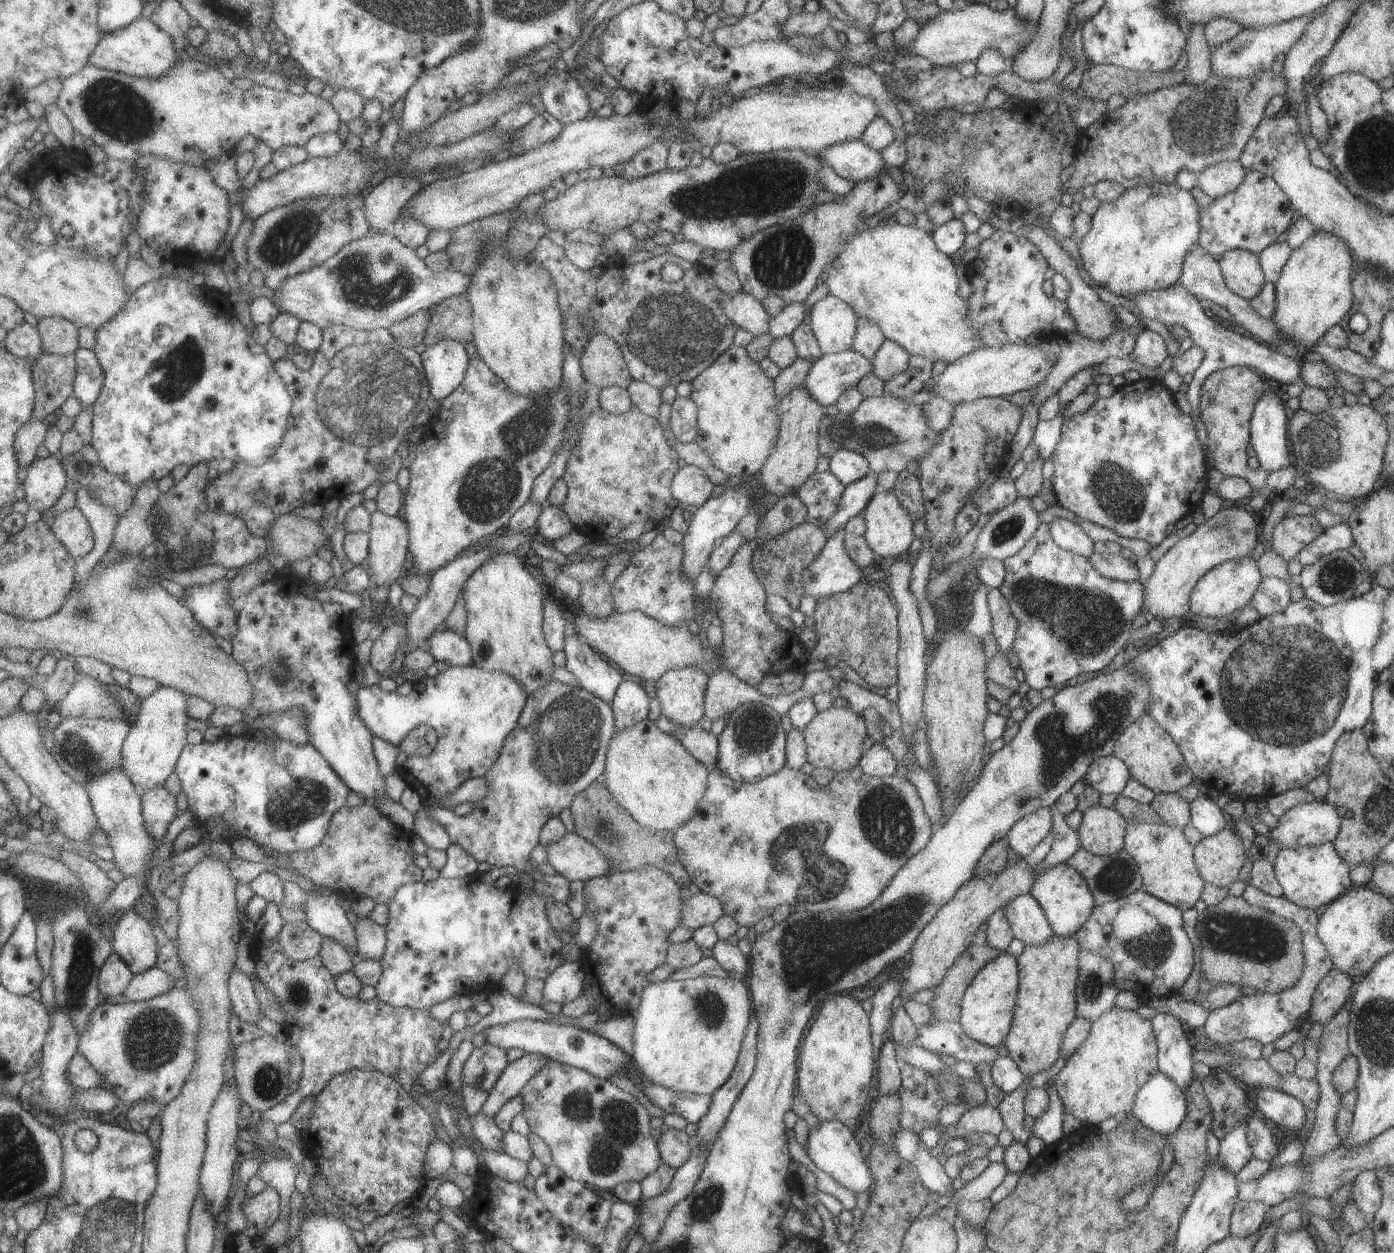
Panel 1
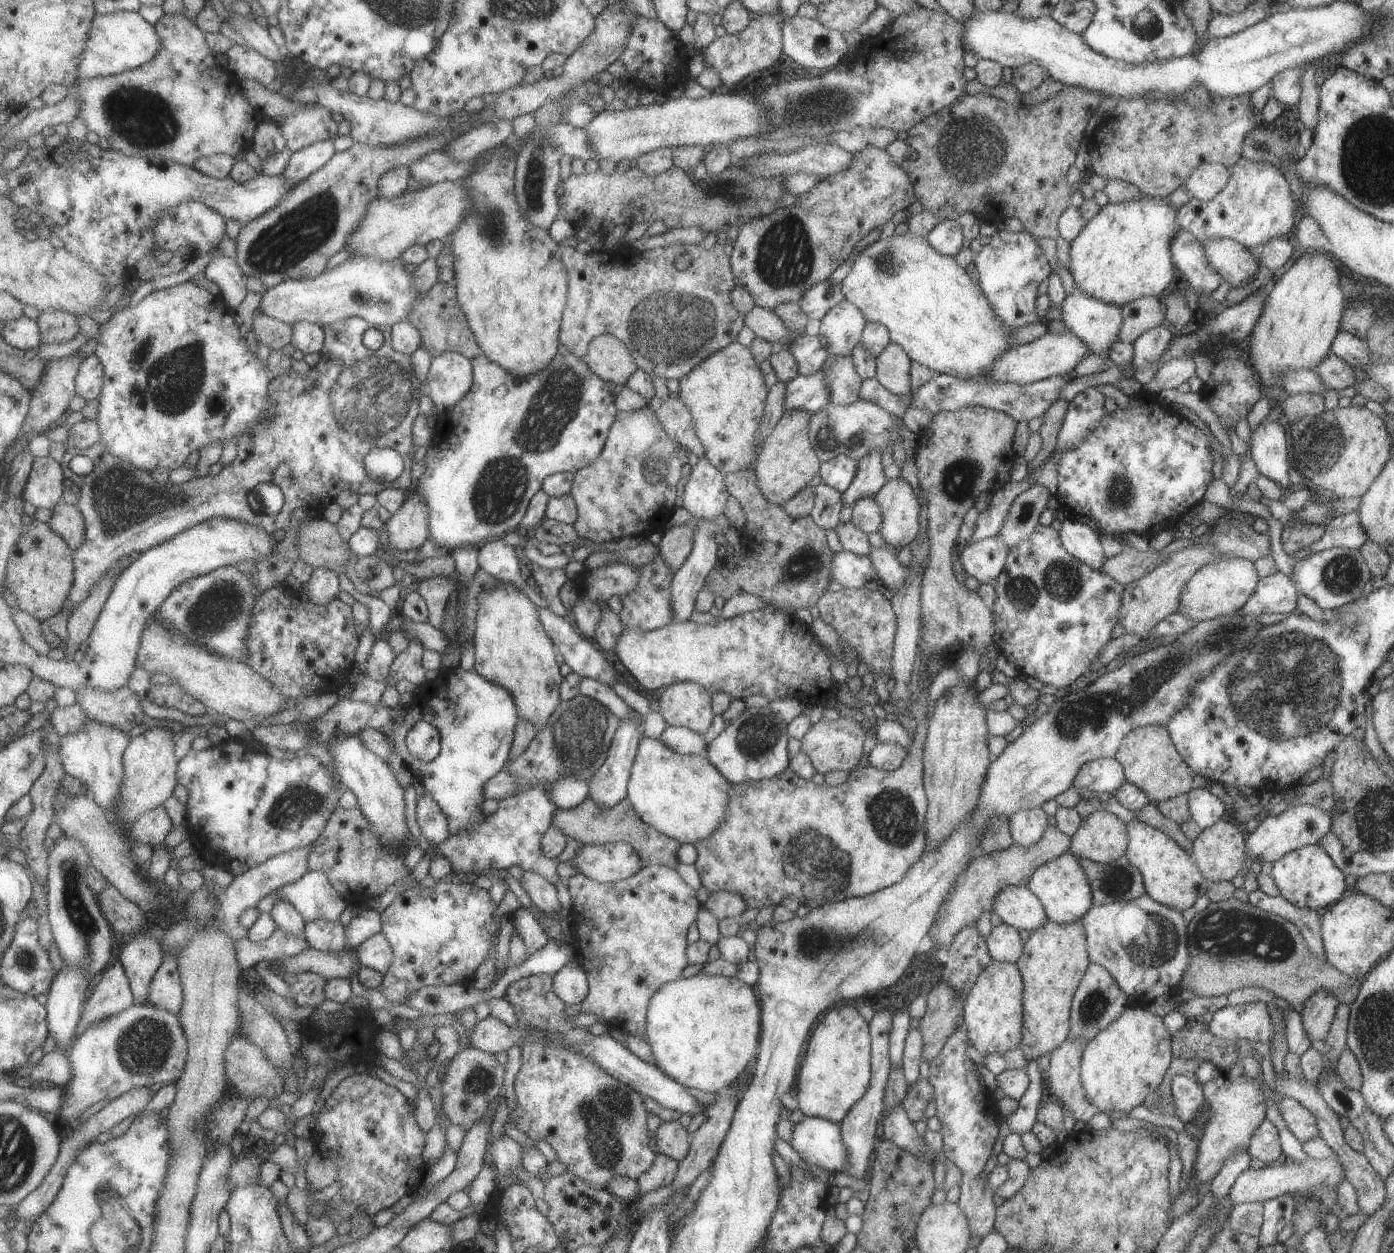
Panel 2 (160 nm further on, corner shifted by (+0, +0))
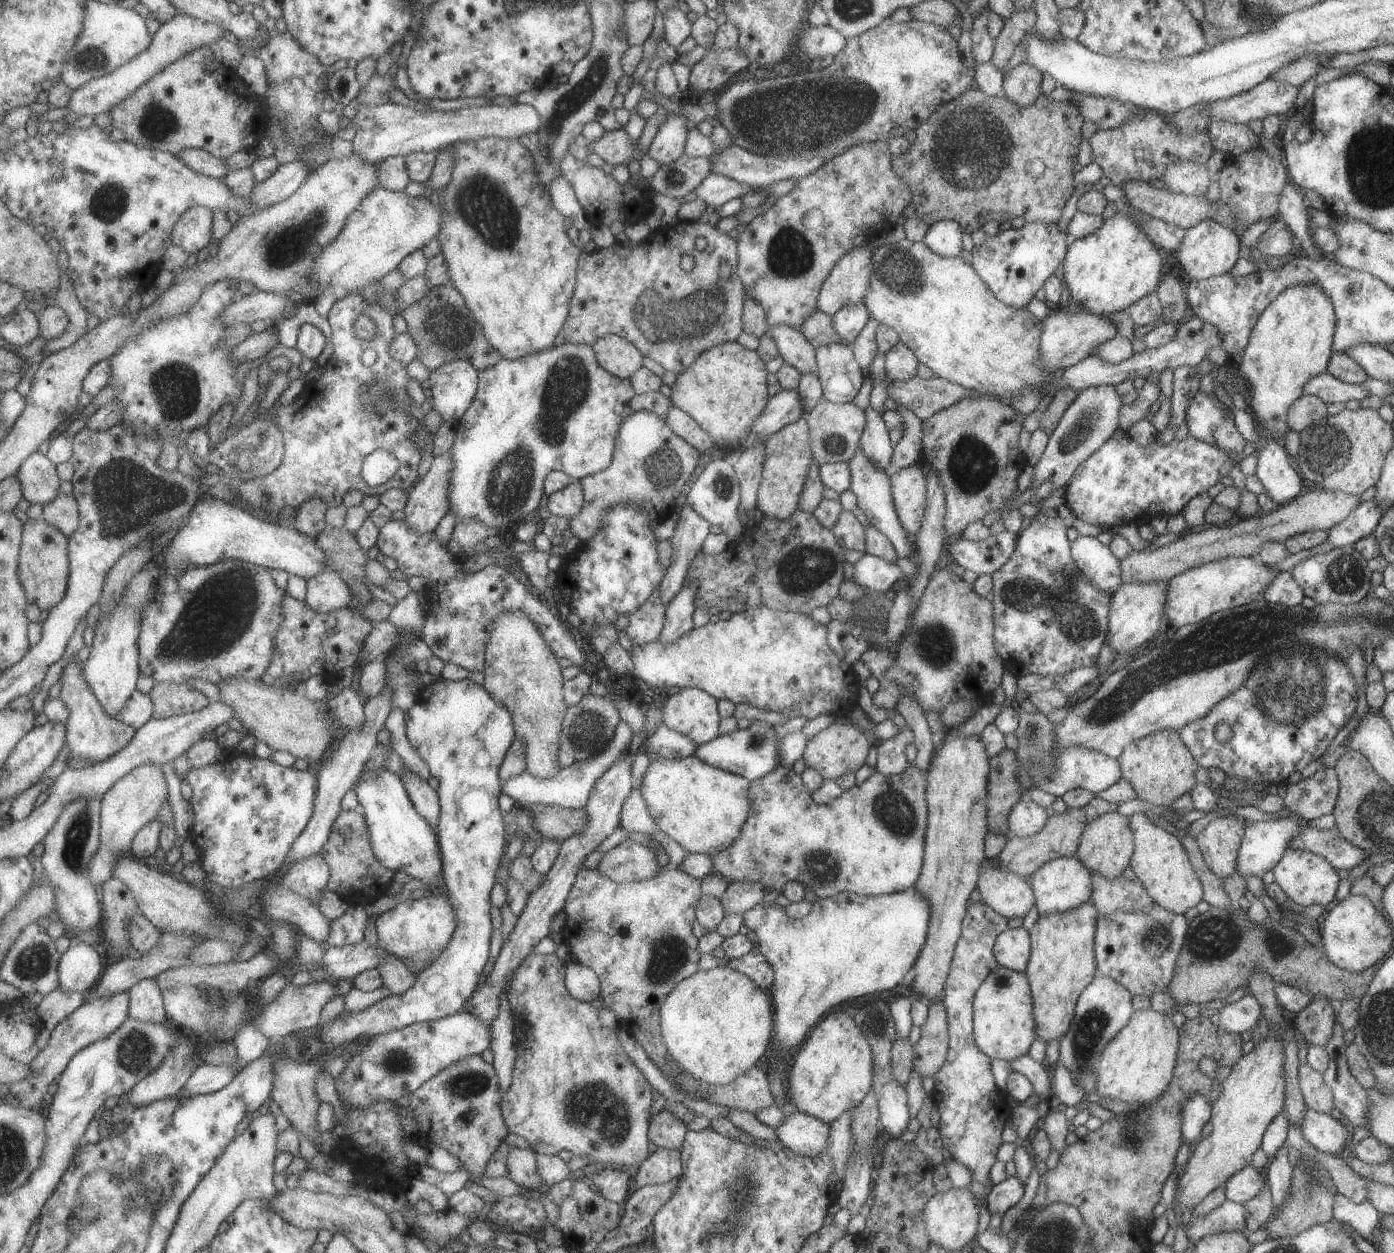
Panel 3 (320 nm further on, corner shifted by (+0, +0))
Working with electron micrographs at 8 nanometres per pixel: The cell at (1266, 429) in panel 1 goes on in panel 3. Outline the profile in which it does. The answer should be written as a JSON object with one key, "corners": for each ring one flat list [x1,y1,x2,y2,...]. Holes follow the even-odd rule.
{"corners":[[1269,438,1266,441,1267,445,1255,455,1255,476,1264,494,1279,506,1300,495,1302,476,1283,446]]}

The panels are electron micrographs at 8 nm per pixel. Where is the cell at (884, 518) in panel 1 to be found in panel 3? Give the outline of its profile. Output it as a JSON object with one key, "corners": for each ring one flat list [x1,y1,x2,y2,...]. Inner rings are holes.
{"corners":[[920,462,912,464,901,470,889,472,891,483,891,494,896,515,899,517,902,527,909,537,913,538,916,532,921,528,923,522,925,501,926,501,926,476,921,471]]}

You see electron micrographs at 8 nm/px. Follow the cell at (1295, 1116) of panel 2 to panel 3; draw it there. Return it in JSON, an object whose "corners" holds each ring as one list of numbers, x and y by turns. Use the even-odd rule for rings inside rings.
{"corners":[[1307,1109,1303,1116,1299,1130,1313,1148,1333,1156,1342,1153,1347,1131,1339,1121,1328,1113,1318,1113,1311,1109]]}

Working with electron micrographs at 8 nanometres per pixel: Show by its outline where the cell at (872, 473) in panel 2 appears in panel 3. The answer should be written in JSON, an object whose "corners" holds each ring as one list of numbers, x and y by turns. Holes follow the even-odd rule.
{"corners":[[867,407,863,412,864,427,860,434,859,447,872,463,890,472,892,449,887,435,889,424,883,419,883,414,871,407]]}

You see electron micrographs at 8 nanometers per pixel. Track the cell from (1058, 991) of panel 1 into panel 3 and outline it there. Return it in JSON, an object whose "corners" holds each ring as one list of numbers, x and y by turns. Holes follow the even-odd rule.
{"corners":[[1087,900,1062,913,1040,915,1028,930,1030,955,1024,973,1032,994,1036,1038,1045,1040,1046,1044,1051,1039,1059,1039,1062,1034,1067,1032,1079,994,1095,978,1097,970,1094,959,1094,932,1097,917,1098,910,1091,900]]}

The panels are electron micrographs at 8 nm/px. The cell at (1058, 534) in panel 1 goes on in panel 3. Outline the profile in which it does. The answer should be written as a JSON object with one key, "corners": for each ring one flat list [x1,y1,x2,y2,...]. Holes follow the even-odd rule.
{"corners":[[1079,535,1070,542,1069,554,1082,579,1099,591,1112,595,1123,583,1119,561,1097,538]]}

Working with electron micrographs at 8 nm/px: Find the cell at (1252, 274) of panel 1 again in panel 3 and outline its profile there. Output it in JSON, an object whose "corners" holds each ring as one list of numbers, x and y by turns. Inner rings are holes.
{"corners":[[1207,219,1184,230,1180,245,1171,256,1171,260,1180,264,1180,273,1191,281,1198,281,1229,272,1239,258,1239,247,1239,237,1232,230]]}

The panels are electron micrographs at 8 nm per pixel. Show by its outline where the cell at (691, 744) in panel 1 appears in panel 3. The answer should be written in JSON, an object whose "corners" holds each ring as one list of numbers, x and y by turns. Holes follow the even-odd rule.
{"corners":[[659,725,650,733,642,744,649,760,663,758,665,760,682,759,693,755,696,744,665,725]]}

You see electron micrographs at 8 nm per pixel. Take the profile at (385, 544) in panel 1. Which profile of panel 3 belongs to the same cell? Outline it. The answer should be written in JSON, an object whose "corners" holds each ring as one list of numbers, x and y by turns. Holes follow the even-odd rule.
{"corners":[[452,448,446,453,434,457,429,472,411,488,408,493,408,503,405,512,405,522,409,523,414,531,421,534,430,533,439,526,443,516,450,512,452,479,454,475,454,454]]}

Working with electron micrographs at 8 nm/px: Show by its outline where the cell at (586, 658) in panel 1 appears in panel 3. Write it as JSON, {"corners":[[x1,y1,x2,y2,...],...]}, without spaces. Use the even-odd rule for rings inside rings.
{"corners":[[391,520,380,532,379,551,390,555,398,568,407,576,423,576,429,585,436,585,438,600,433,600,426,627,421,638,440,659,464,667,469,672,484,672,486,654,491,642,495,619,507,611,523,611,539,627,551,650,558,658,567,658,579,666,585,662,578,636,557,614,549,610,549,604,541,595,531,594,529,588,519,582,511,572,499,565,480,571,466,571,463,559,450,555,447,543,437,538,435,531,421,534,405,520]]}

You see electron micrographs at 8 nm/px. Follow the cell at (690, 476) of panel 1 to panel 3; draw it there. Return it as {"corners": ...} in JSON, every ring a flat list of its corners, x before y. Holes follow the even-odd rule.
{"corners":[[713,459,709,461,697,480,690,486,686,495,686,502,691,505,691,508,707,520,709,524,719,526,731,541,738,540,737,538,745,533,745,524,738,517,739,501,739,481,732,467,732,460,729,459]]}

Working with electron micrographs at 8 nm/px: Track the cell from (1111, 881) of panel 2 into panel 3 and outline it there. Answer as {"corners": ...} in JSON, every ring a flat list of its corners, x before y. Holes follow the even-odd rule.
{"corners":[[1129,865,1116,879,1107,880,1099,873,1091,873,1091,878,1089,900,1095,905,1099,915,1107,916,1113,911,1145,913,1155,904]]}

